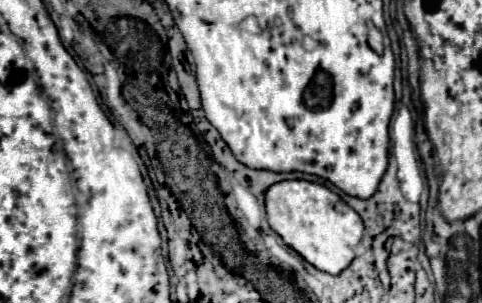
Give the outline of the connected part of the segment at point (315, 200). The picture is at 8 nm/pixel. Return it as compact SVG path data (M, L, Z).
M283 180L269 186L269 190L265 192L269 226L285 240L287 246L299 252L315 268L329 274L339 274L351 264L351 260L355 258L351 246L357 246L363 236L361 216L347 206L343 206L343 212L339 212L335 208L337 200L339 196L327 186L309 180Z

